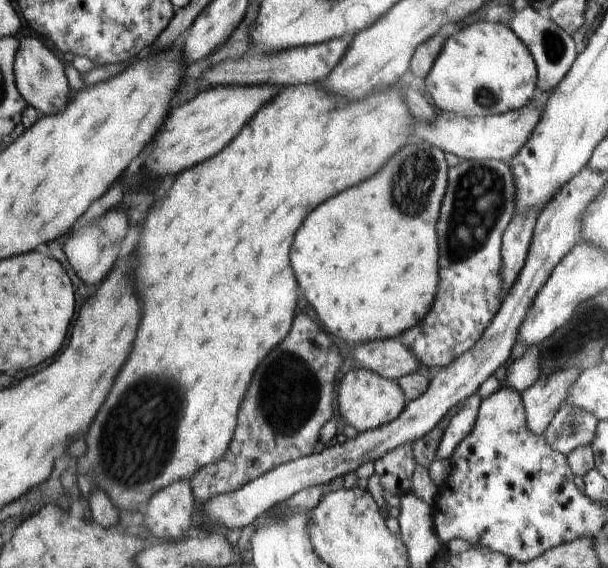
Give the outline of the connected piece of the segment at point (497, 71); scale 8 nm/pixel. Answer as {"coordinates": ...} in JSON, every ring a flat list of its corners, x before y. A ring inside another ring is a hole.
{"coordinates":[[485,20,461,27,457,33,447,37,431,71,425,76,425,89,433,97,435,107,439,107,442,112,455,113,456,116,466,118,487,117,529,105,535,95,537,80,535,61,527,46,508,25]]}

